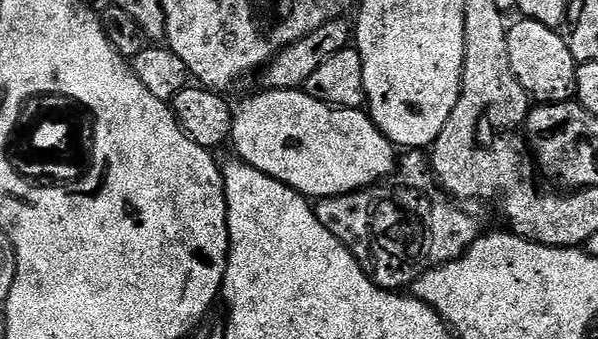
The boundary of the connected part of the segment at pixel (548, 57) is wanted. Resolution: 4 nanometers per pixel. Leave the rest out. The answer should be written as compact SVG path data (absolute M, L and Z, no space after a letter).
M519 19L516 25L514 22L508 28L507 38L513 75L517 75L521 87L525 87L528 98L539 103L554 103L575 97L577 62L573 59L573 51L569 51L566 36L560 30L545 27L545 23Z

